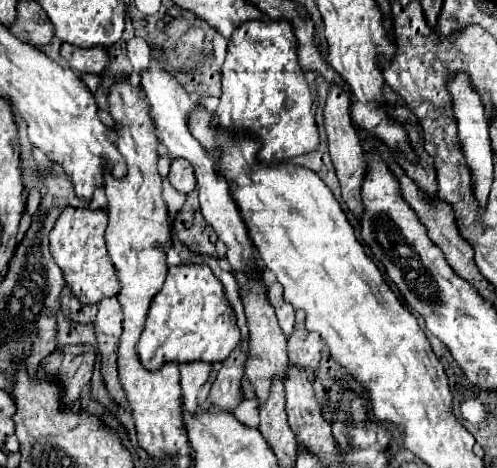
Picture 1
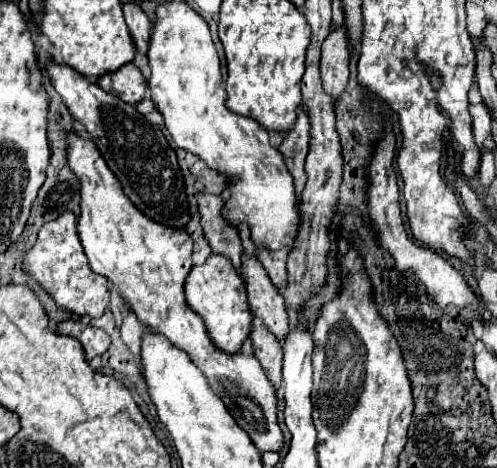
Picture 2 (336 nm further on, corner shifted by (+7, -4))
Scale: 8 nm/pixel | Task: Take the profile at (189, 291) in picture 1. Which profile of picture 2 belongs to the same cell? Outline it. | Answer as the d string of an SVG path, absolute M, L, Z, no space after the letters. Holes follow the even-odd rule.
M211 254L205 264L191 268L185 280L185 300L189 308L193 308L203 318L211 342L221 352L239 352L241 342L251 332L251 310L247 302L245 282L241 282L241 276L225 256Z

